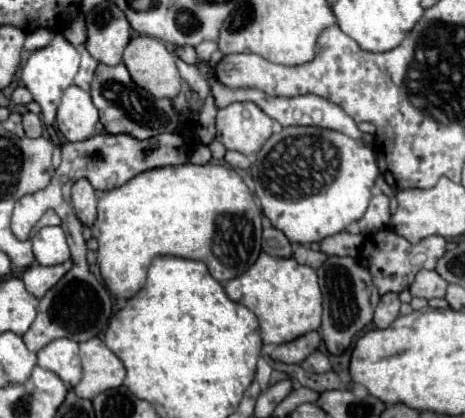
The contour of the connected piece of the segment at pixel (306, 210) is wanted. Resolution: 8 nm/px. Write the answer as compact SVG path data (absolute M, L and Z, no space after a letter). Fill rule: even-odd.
M284 127L260 149L252 179L264 215L292 243L322 241L358 221L380 175L370 145L360 145L344 133L322 127Z

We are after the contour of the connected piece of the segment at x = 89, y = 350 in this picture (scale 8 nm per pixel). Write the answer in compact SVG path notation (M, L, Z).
M94 337L80 343L80 359L84 377L74 387L74 393L78 397L94 399L98 393L122 385L126 369L102 339Z

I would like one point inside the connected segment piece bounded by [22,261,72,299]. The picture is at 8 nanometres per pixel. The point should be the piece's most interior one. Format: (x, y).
(38, 279)

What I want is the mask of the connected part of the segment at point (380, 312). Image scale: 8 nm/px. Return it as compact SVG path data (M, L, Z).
M386 293L380 297L380 303L374 311L374 325L384 329L400 315L400 299L398 293Z

